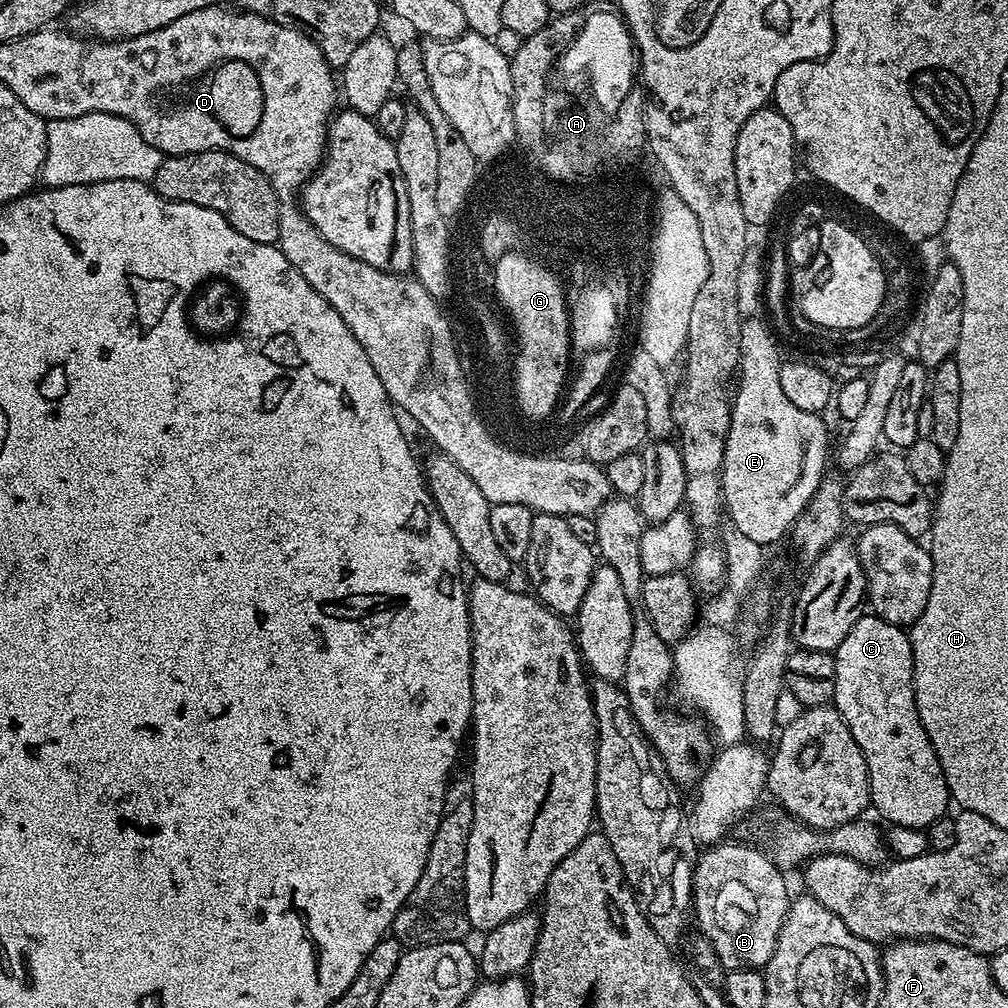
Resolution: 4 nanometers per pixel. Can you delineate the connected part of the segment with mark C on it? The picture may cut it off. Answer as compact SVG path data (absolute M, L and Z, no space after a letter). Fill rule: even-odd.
M875 614L861 615L854 622L850 634L836 647L836 673L834 674L834 706L846 722L854 742L862 750L868 767L870 804L888 819L889 825L901 824L907 828L927 829L941 819L950 805L948 783L942 766L934 754L934 746L918 718L916 695L912 685L914 658L908 632L899 624L886 622Z

